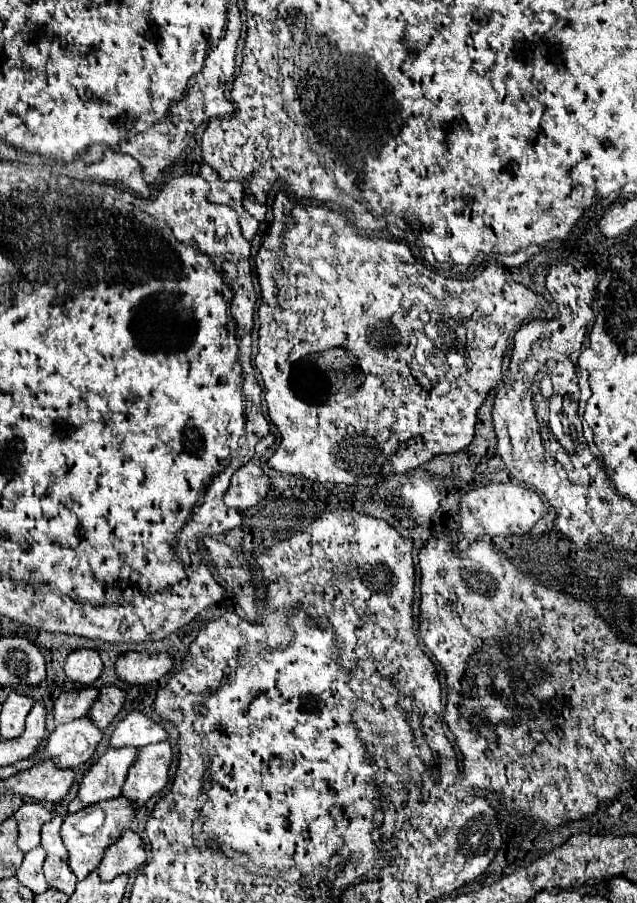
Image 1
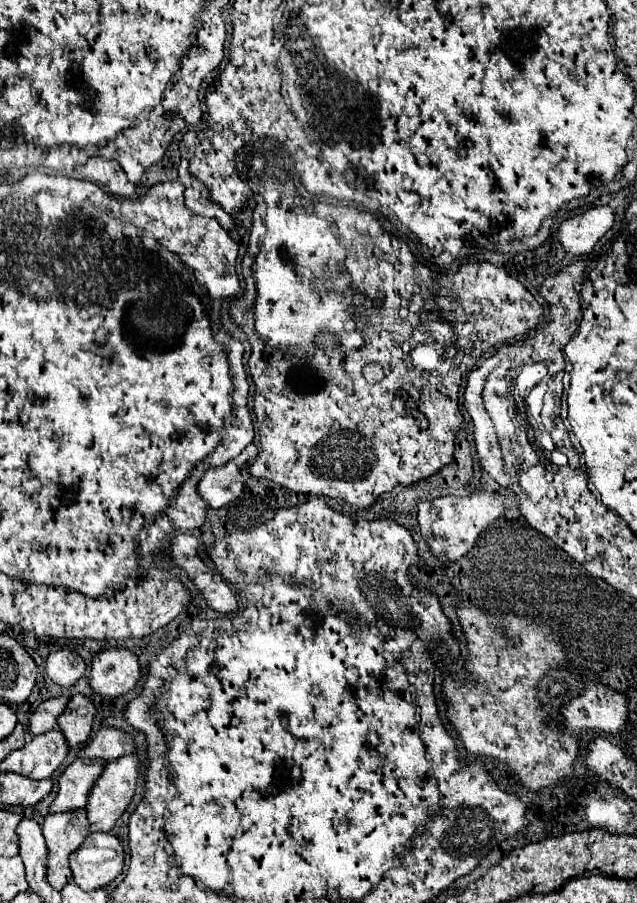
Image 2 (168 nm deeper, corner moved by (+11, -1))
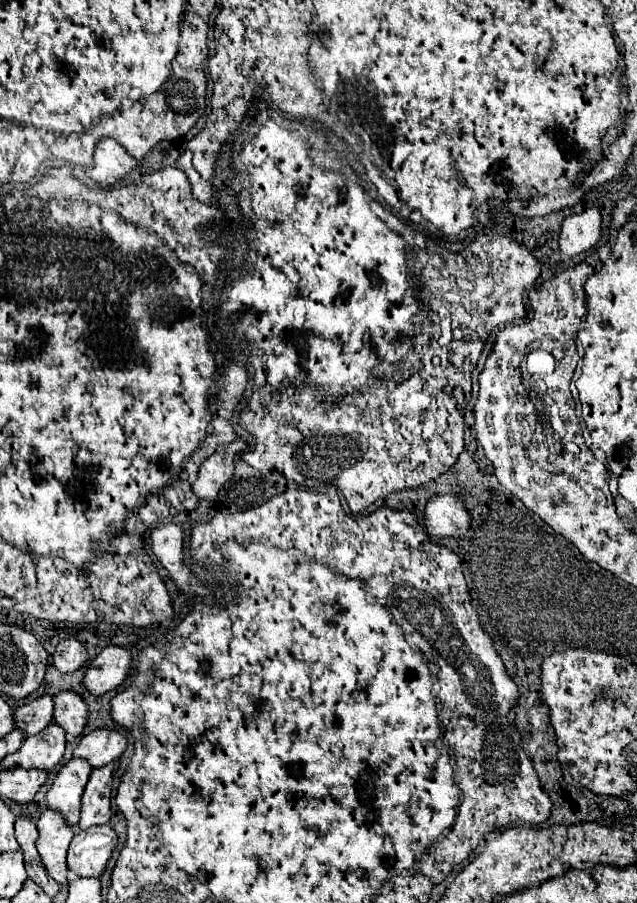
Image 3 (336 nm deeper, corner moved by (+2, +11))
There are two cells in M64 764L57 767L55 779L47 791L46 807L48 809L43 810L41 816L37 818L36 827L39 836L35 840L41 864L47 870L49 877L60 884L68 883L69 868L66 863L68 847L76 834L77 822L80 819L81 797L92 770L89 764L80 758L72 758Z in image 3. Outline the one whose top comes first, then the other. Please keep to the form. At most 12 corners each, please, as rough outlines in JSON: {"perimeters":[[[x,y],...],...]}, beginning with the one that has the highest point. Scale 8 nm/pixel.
{"perimeters":[[[72,758],[55,771],[46,807],[76,829],[92,768]],[[52,809],[36,821],[35,847],[49,877],[67,884],[76,829]]]}

